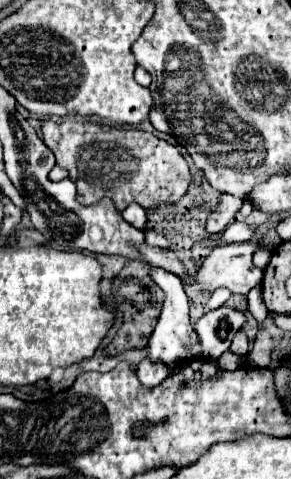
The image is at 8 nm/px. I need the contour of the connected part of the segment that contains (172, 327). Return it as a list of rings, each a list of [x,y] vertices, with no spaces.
[[[154,268],[152,278],[166,292],[166,302],[164,302],[164,308],[162,308],[162,316],[160,316],[160,320],[156,324],[156,330],[152,332],[150,342],[148,342],[148,358],[158,360],[158,362],[168,362],[168,366],[170,366],[170,364],[182,362],[186,358],[186,344],[190,348],[196,342],[196,332],[194,332],[192,324],[190,324],[188,298],[186,298],[182,280],[178,276],[174,276],[174,274],[162,270],[162,268]]]

